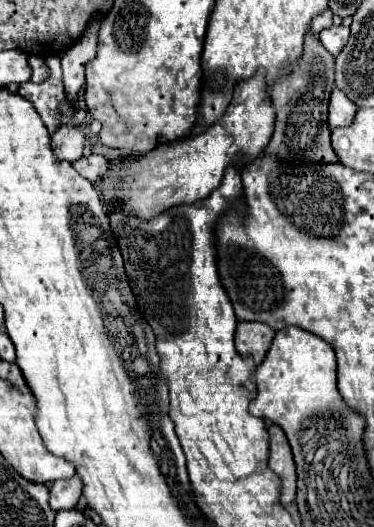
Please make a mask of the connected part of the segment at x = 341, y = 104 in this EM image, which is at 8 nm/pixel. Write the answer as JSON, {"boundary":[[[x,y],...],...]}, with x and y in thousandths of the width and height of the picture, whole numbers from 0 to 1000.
{"boundary":[[[893,167],[888,182],[882,182],[882,209],[877,209],[877,235],[882,243],[898,239],[930,239],[947,228],[957,201],[909,171]]]}

